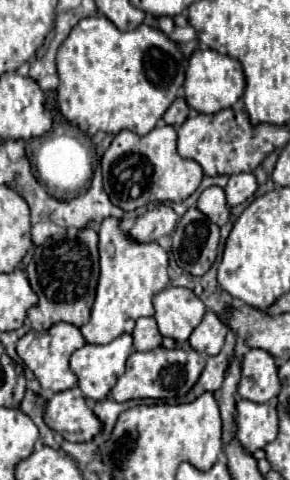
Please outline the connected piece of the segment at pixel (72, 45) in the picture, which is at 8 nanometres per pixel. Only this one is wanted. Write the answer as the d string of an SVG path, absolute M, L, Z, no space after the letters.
M105 16L83 18L57 52L57 104L61 114L87 136L95 136L101 128L107 134L119 134L121 130L131 130L135 134L149 134L171 102L177 98L179 88L185 80L183 54L177 44L169 40L161 30L151 26L137 26L135 30L121 32Z

